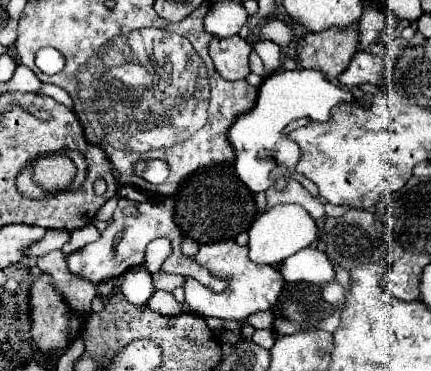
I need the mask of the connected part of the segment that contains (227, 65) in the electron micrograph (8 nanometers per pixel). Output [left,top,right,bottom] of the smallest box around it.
[210,35,252,81]

